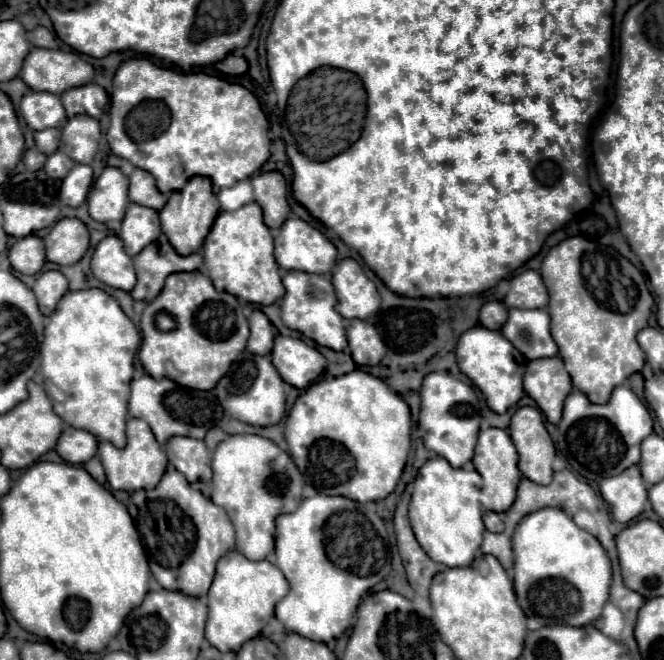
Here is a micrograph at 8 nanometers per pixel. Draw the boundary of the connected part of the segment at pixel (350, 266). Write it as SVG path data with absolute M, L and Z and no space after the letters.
M340 260L334 268L332 284L338 298L336 312L344 318L368 320L380 308L380 296L374 282L368 280L356 260Z

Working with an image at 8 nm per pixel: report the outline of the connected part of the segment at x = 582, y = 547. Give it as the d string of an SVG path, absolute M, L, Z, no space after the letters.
M540 508L524 516L512 536L514 550L514 592L520 608L530 618L542 618L546 624L574 624L588 626L598 620L604 604L608 602L612 570L602 544L586 530L578 528L574 520L560 508Z

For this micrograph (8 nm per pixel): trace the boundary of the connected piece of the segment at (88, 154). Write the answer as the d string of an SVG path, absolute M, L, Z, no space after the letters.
M86 114L74 116L62 128L64 152L80 164L90 164L94 160L98 140L100 140L100 124L92 116Z

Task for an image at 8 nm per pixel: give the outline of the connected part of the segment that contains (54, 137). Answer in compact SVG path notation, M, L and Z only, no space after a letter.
M46 128L40 132L34 132L34 140L36 140L36 148L50 156L58 150L58 140L60 140L60 130L58 128Z

